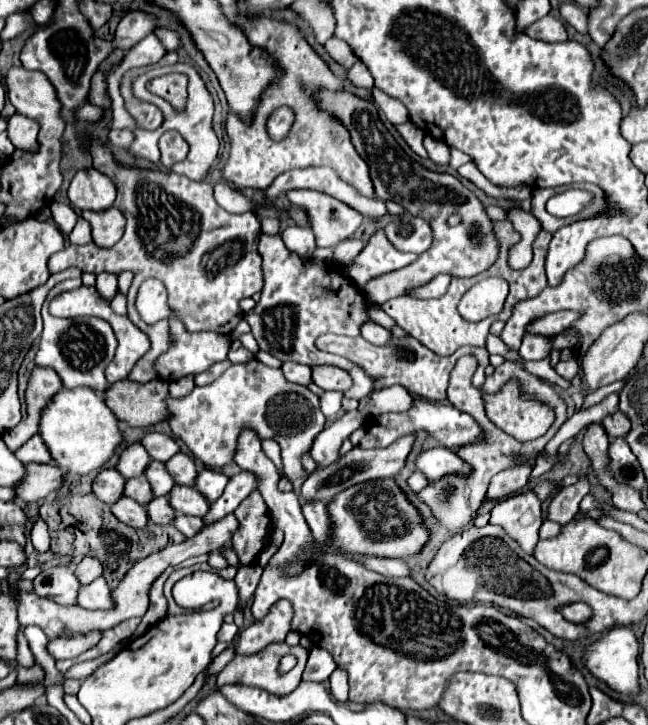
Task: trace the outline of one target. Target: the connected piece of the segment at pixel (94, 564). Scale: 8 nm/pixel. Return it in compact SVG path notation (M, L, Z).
M86 556L86 558L76 566L74 574L78 576L78 580L80 580L82 584L90 584L92 580L96 580L96 578L102 574L102 564L100 564L100 560Z

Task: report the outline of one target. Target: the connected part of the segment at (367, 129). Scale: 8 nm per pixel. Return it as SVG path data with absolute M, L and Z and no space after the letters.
M324 88L314 92L314 100L322 112L334 116L350 132L356 152L370 166L370 178L374 182L376 196L380 200L394 200L412 216L424 218L434 232L434 244L422 252L414 264L388 272L386 276L376 276L374 280L368 280L366 286L358 286L362 292L366 292L368 300L384 304L386 300L402 296L406 290L432 280L436 274L476 276L494 264L498 256L498 244L494 240L490 224L492 220L486 216L482 202L468 188L464 188L458 178L446 172L442 174L426 170L414 162L386 130L378 118L378 108L374 102L362 100L350 92L330 92Z

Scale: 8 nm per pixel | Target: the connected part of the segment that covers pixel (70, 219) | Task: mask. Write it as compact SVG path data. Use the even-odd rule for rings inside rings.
M52 202L50 208L52 208L52 216L54 216L58 228L60 228L64 234L70 234L72 228L76 226L76 222L78 222L78 214L76 214L70 206L60 204L60 202Z

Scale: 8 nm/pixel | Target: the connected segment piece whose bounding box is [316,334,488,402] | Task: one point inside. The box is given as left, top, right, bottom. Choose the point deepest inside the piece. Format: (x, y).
(405, 361)

